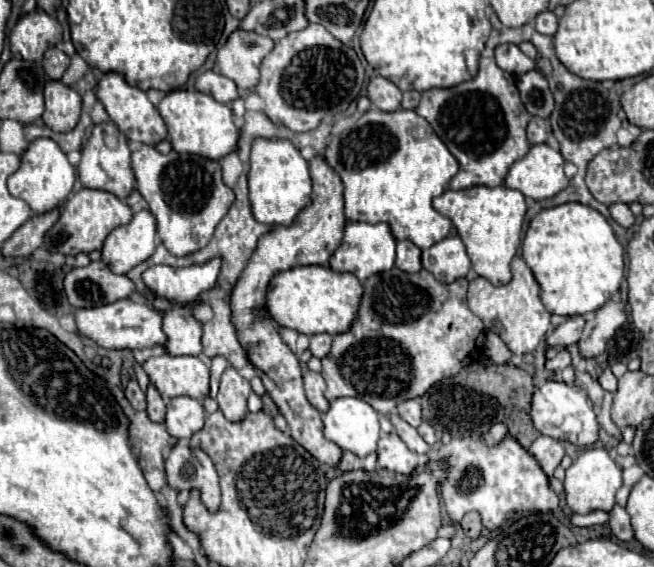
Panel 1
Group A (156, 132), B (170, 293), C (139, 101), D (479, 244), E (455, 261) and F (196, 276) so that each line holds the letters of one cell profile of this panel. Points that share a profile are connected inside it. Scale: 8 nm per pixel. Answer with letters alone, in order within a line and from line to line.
A C
B F
D
E

